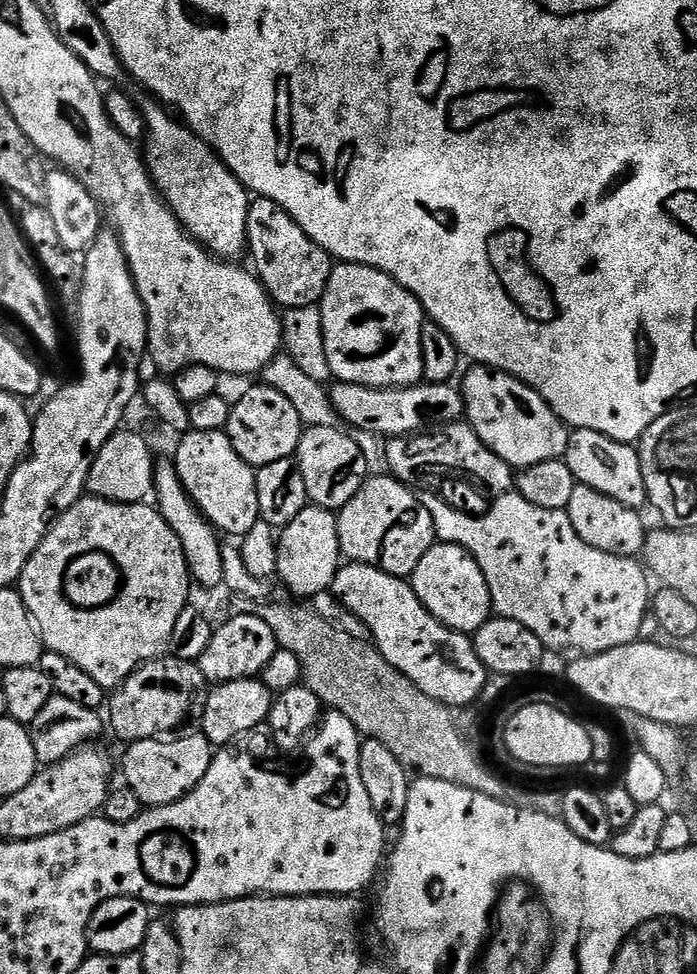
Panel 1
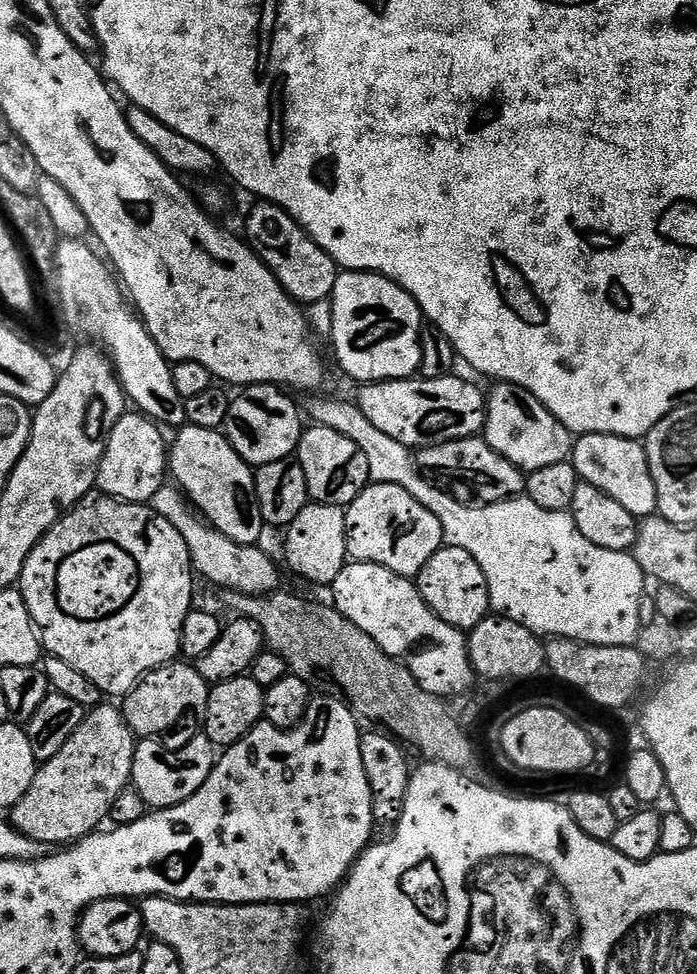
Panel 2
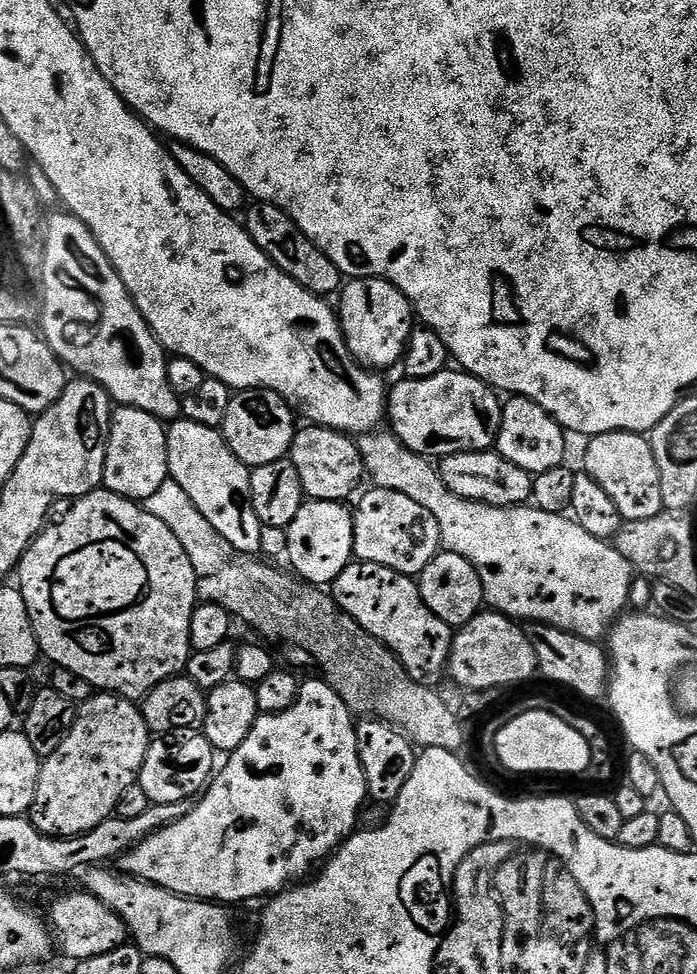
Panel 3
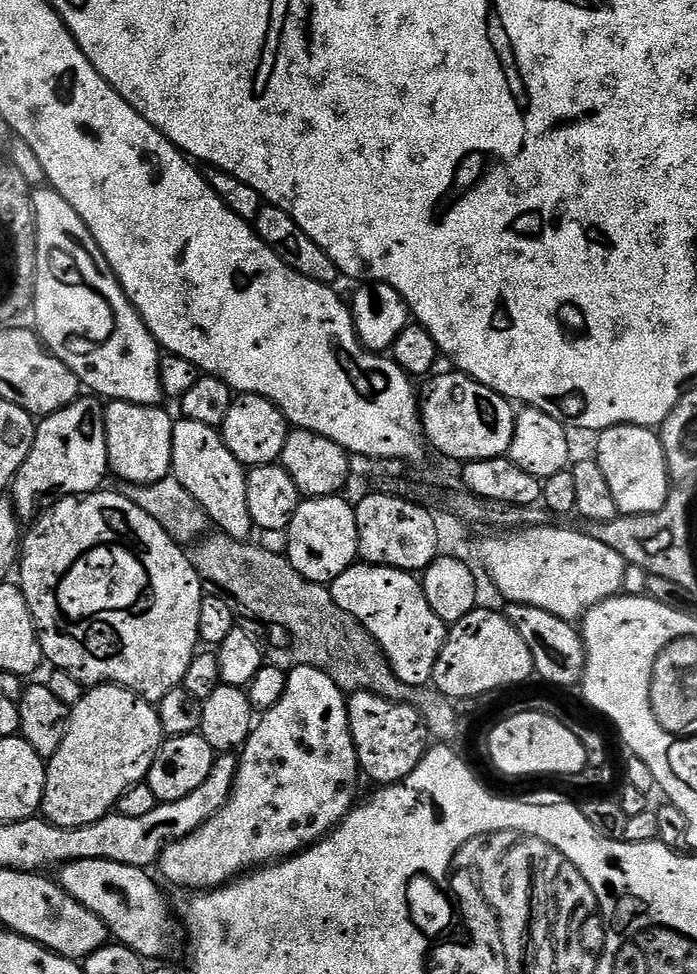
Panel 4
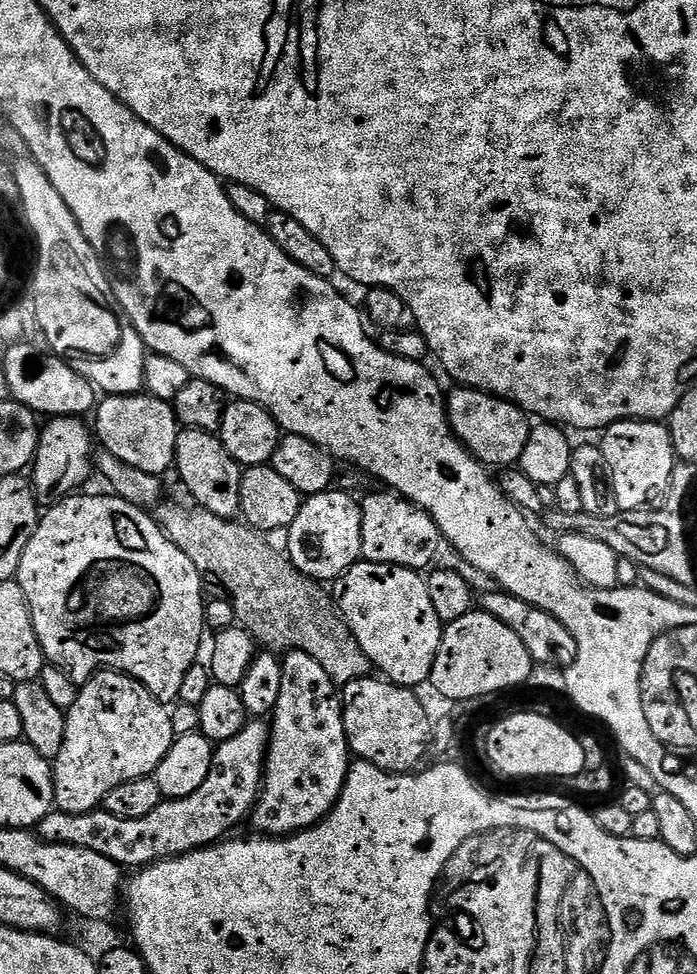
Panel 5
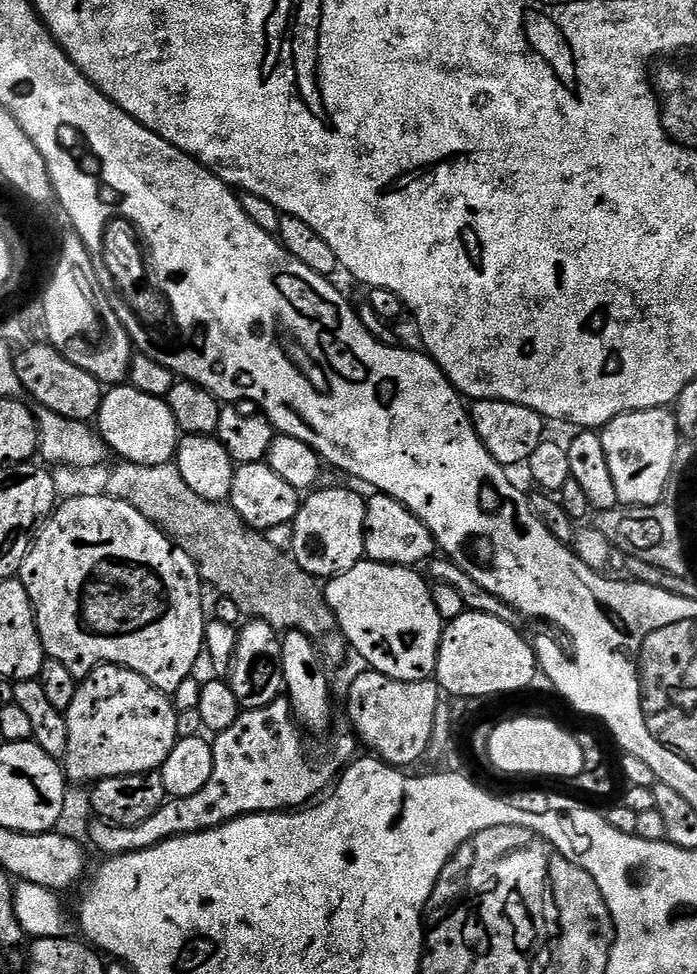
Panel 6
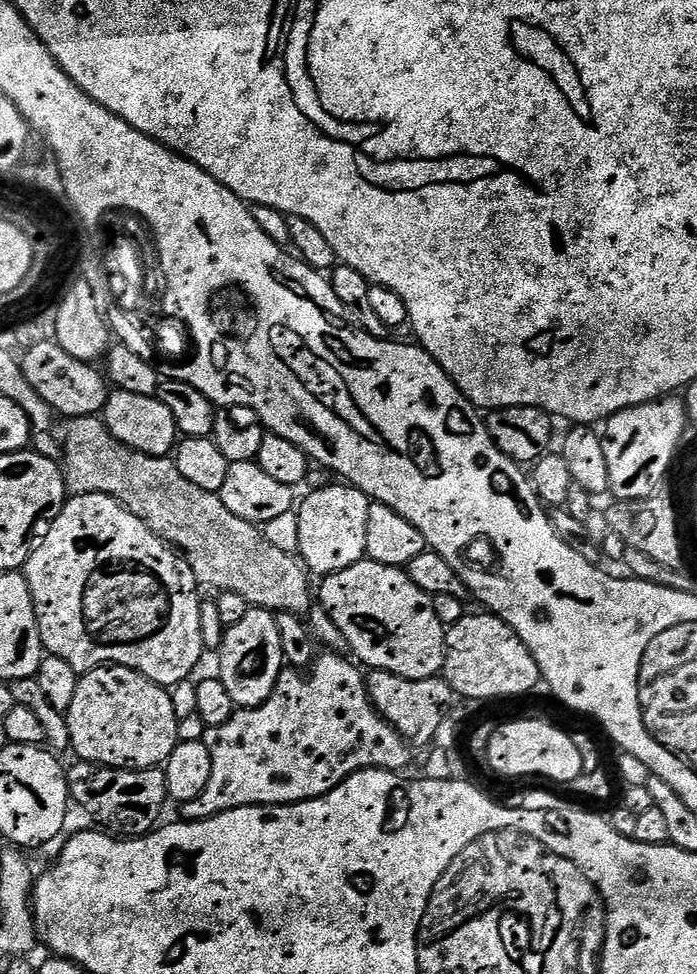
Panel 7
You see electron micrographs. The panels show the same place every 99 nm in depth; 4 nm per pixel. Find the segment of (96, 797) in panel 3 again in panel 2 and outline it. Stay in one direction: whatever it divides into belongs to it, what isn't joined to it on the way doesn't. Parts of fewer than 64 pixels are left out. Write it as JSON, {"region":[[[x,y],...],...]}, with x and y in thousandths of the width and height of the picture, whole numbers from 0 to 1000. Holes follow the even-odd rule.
{"region":[[[154,722],[131,728],[112,749],[100,754],[95,766],[53,787],[43,811],[14,832],[19,848],[37,860],[70,869],[96,869],[116,862],[155,842],[164,819],[185,808],[198,760],[178,740],[176,730]]]}

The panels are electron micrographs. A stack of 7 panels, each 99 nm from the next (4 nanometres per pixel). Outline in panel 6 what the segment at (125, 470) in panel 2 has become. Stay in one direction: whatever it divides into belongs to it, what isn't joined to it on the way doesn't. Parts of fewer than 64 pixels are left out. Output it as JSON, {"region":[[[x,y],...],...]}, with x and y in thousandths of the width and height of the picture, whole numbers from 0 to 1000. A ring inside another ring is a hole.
{"region":[[[161,396],[151,401],[149,412],[143,415],[143,424],[138,427],[143,448],[154,454],[162,465],[172,467],[174,473],[204,478],[227,478],[248,475],[253,461],[261,451],[261,445],[253,438],[250,425],[244,425],[240,410],[204,405],[204,400],[188,396]]]}

